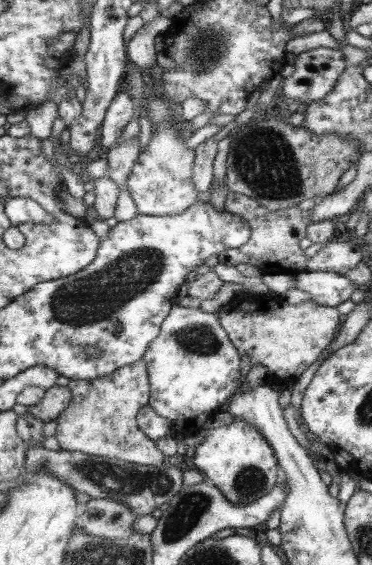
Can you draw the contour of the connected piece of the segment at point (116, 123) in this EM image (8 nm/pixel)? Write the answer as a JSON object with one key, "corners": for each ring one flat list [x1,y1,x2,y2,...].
{"corners":[[121,92,112,100,100,129,102,150,106,150,106,147,109,150,117,144,125,126,131,121,133,113,135,113,134,102,127,93]]}

